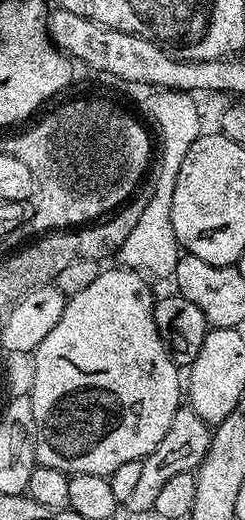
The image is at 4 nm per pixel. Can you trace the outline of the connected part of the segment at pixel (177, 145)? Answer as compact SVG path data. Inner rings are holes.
M158 89L146 94L149 95L142 100L140 113L146 119L152 118L155 124L159 136L161 162L159 168L156 167L155 170L155 192L151 196L151 201L139 216L138 223L131 228L126 243L120 248L117 260L126 269L168 279L172 277L181 255L174 226L171 224L171 201L174 200L175 184L183 158L190 151L191 144L201 136L203 127L201 127L201 116L194 100L196 97L192 93Z

